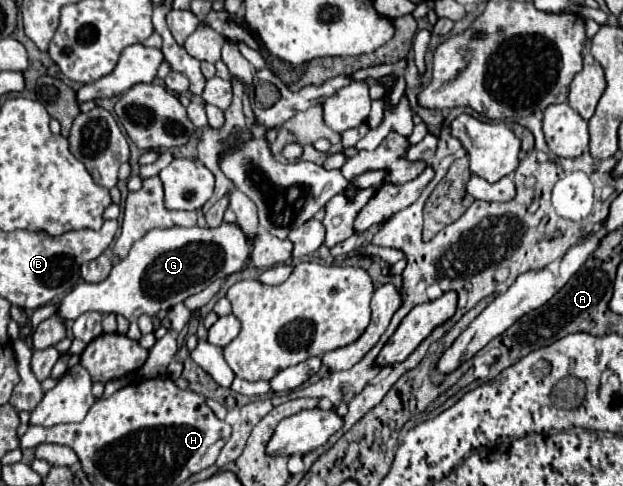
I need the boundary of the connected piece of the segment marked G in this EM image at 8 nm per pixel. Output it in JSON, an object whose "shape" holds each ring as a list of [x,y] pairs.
{"shape":[[[224,222],[218,228],[156,228],[138,240],[126,258],[112,266],[106,280],[98,284],[82,282],[72,288],[58,304],[58,318],[76,320],[84,312],[122,314],[136,320],[142,314],[154,316],[158,310],[170,310],[188,296],[202,292],[210,282],[240,272],[250,256],[250,246],[238,224]]]}

